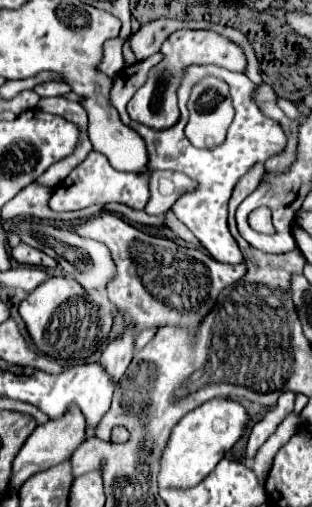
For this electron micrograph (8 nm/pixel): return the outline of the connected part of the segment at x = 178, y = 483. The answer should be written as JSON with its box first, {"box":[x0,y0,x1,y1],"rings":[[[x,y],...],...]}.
{"box":[158,398,246,488],"rings":[[[214,398],[186,414],[178,426],[172,428],[164,454],[160,458],[158,488],[192,488],[200,484],[224,458],[224,454],[238,442],[246,424],[246,408],[230,398]]]}

